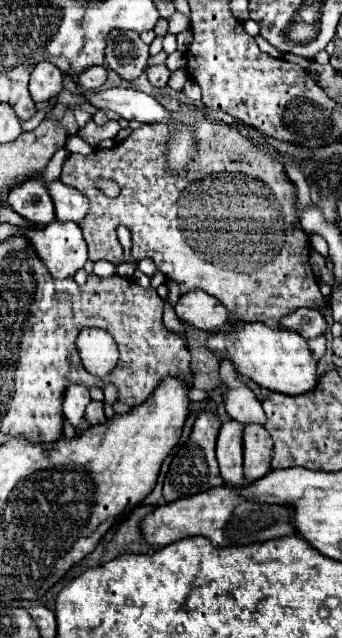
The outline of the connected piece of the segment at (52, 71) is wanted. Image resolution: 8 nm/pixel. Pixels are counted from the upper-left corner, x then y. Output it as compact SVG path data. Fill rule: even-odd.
M36 63L30 75L30 95L34 101L48 101L62 91L62 71L52 63Z

